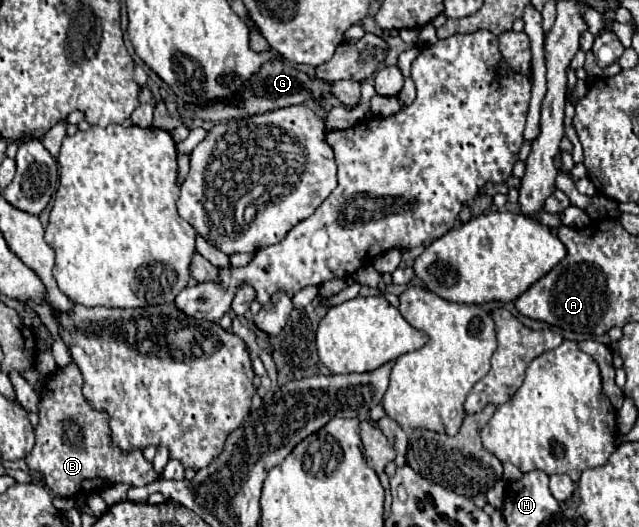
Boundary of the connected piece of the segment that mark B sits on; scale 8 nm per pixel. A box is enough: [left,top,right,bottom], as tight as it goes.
[27,363,159,497]

